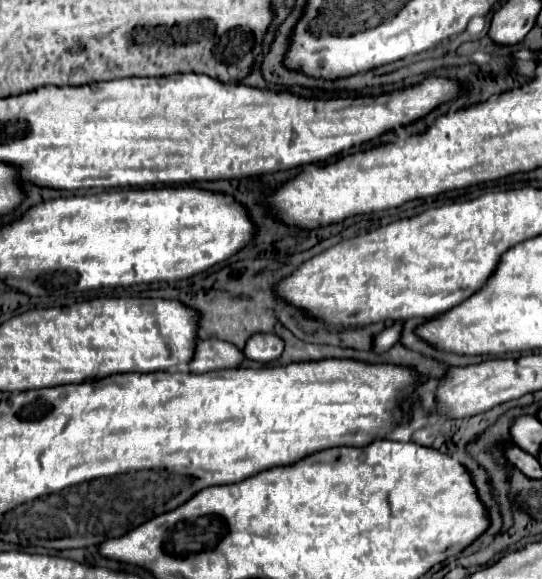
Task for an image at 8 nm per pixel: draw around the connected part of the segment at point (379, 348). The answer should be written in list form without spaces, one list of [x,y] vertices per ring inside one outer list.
[[[394,324],[394,326],[382,330],[382,332],[376,336],[372,350],[374,350],[376,354],[382,354],[382,352],[390,350],[390,348],[398,342],[398,338],[400,338],[400,328],[402,328],[402,324]]]

